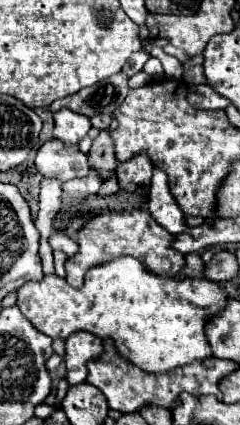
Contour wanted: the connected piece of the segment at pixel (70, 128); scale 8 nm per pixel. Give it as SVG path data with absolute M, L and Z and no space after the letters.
M68 109L54 113L54 123L56 123L54 137L62 139L64 143L70 143L70 145L76 145L80 139L84 139L92 127L88 117L74 113L74 111L68 111Z

